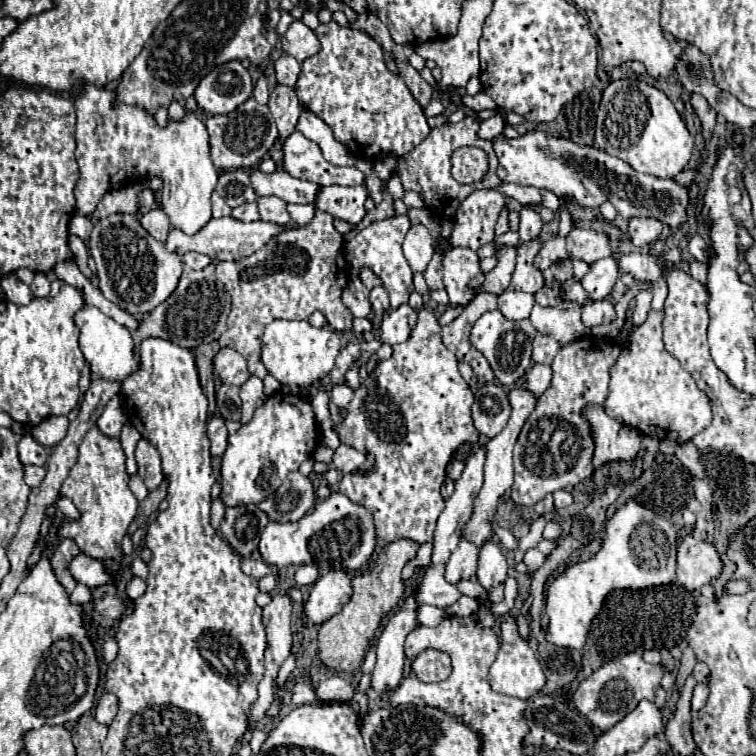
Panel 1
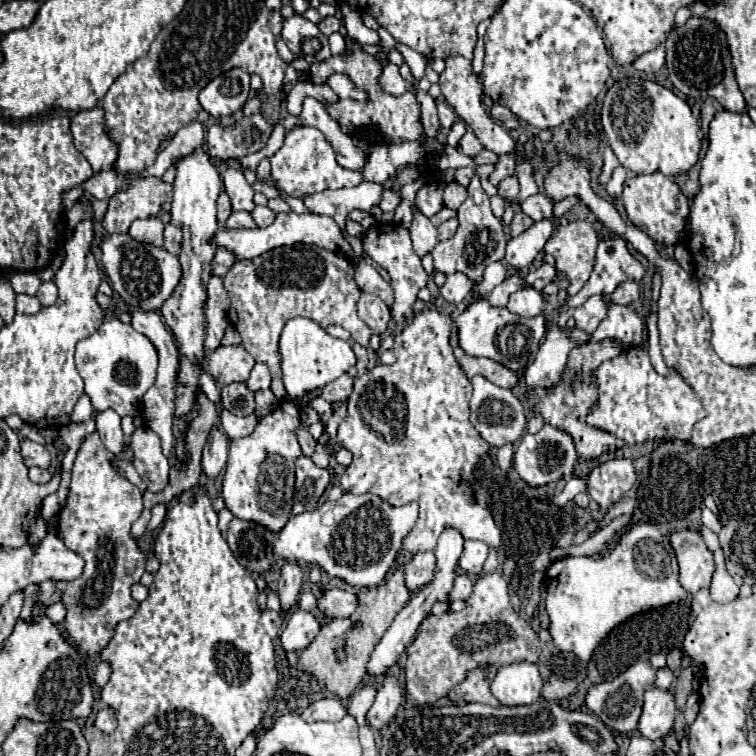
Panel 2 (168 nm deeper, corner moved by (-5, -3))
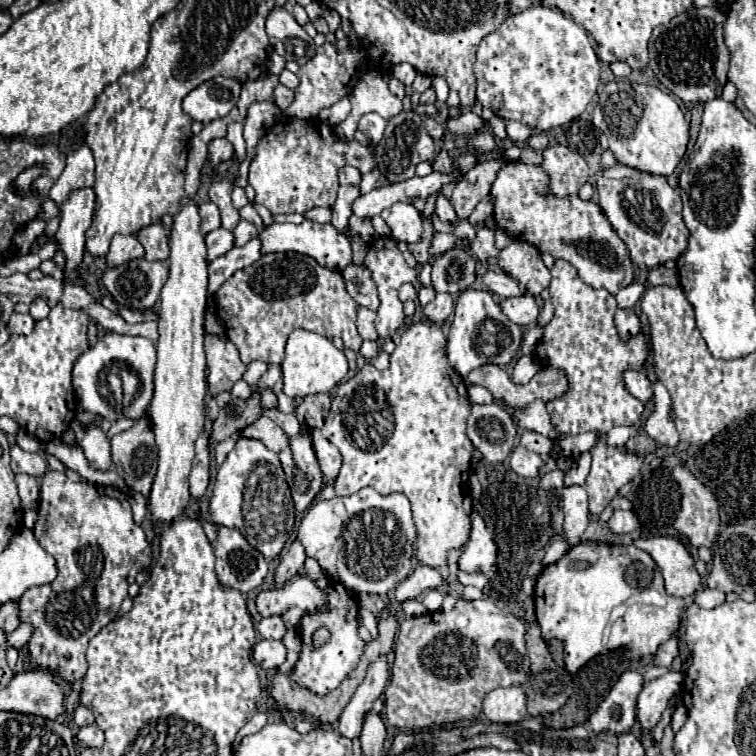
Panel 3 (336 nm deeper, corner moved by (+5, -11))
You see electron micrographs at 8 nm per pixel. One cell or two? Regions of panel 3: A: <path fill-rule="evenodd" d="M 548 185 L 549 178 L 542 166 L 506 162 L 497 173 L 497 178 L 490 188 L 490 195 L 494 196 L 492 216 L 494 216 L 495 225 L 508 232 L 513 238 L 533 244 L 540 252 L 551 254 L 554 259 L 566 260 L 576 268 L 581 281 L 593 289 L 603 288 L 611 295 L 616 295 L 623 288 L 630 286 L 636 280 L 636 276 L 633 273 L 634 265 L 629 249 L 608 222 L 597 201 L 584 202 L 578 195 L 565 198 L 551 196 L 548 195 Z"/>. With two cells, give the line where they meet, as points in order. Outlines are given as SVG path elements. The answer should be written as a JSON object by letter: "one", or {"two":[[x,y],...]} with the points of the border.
{"A":"one"}

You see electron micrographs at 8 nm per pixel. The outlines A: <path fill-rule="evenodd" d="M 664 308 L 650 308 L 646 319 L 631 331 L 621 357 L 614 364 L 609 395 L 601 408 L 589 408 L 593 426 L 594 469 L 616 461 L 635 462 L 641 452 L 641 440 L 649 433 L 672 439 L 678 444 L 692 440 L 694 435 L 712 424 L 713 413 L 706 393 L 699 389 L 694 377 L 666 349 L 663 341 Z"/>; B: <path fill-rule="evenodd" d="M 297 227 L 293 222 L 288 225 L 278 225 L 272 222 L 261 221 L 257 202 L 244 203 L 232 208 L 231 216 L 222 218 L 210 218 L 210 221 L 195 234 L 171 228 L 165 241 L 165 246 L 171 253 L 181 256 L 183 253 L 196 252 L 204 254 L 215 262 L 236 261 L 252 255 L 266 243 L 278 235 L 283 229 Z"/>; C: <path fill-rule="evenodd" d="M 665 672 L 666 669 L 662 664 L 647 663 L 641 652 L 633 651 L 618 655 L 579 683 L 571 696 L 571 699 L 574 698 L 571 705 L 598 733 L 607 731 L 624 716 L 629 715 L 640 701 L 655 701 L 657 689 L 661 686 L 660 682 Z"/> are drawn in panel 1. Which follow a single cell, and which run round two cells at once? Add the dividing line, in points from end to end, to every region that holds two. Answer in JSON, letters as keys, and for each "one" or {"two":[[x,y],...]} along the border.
{"A":{"two":[[602,407],[609,416],[636,428],[643,435]]},"B":{"two":[[231,216],[244,221],[259,220]]},"C":"one"}

